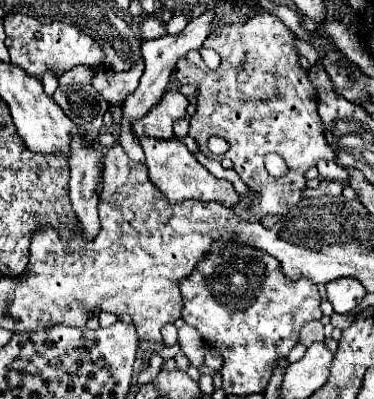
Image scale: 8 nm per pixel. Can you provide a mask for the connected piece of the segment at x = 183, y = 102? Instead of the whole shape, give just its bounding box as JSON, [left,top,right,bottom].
[133,91,187,141]

